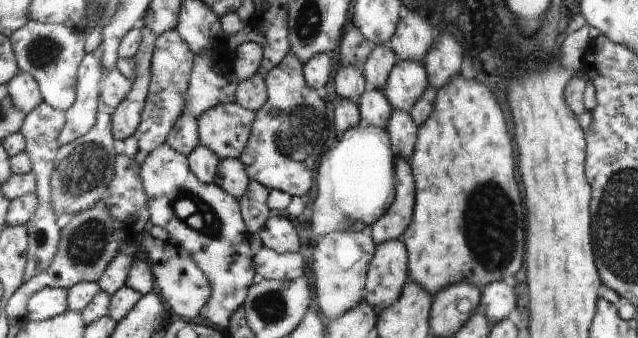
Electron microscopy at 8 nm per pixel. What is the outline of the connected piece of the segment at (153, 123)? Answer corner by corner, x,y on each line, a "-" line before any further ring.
176,30
168,31
159,37
155,61
153,62
153,81
149,94
149,101
143,114
143,123
140,130
125,141
124,154
136,159
143,167
149,156
169,141
174,127
185,115
185,106
191,76
196,64
195,52

